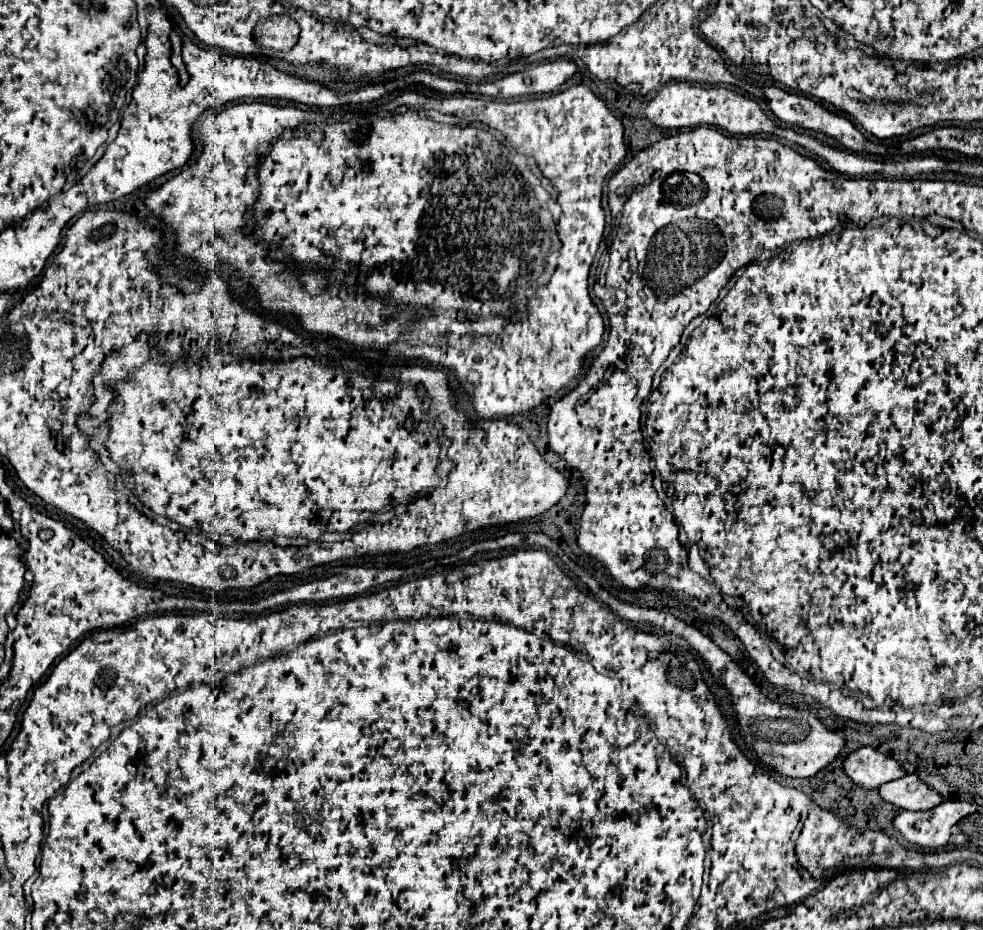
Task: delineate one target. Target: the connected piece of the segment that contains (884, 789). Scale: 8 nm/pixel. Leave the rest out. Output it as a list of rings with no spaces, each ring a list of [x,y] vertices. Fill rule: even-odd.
[[[914,774],[882,784],[878,790],[886,802],[904,810],[930,810],[942,802],[942,796]]]

